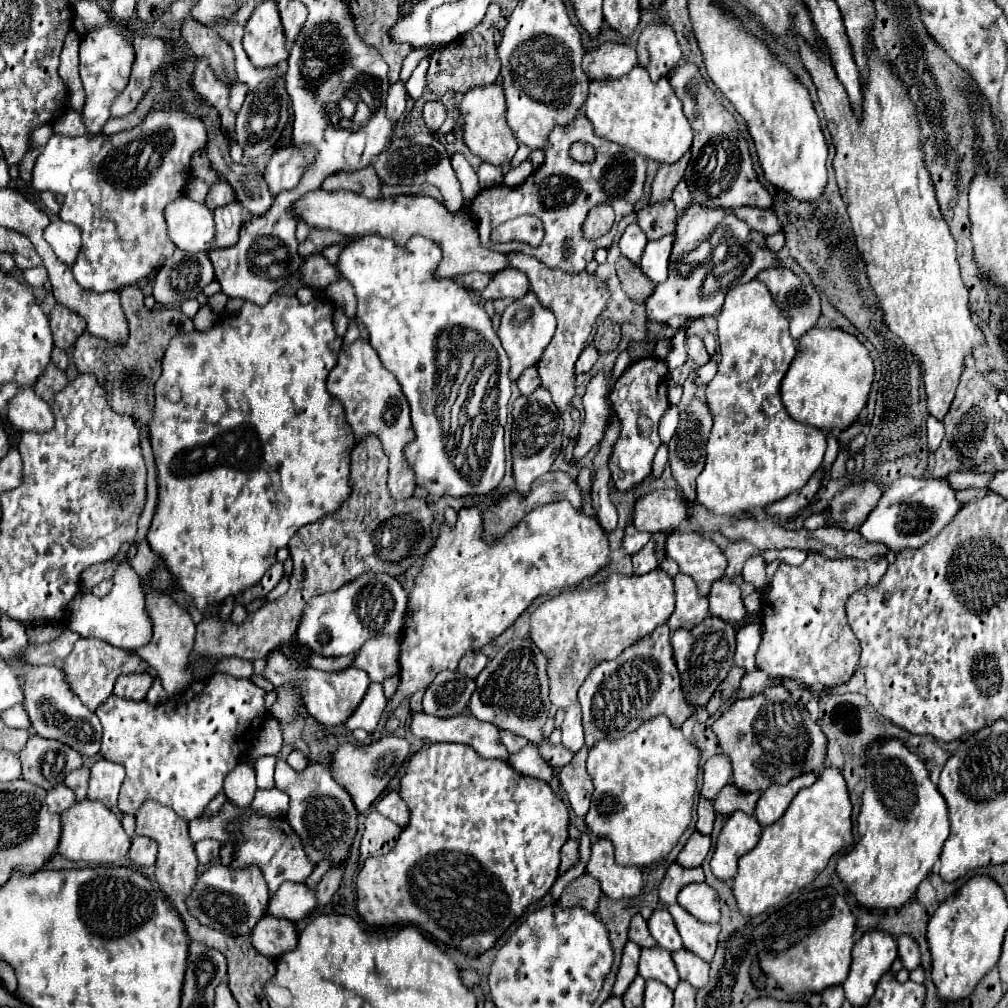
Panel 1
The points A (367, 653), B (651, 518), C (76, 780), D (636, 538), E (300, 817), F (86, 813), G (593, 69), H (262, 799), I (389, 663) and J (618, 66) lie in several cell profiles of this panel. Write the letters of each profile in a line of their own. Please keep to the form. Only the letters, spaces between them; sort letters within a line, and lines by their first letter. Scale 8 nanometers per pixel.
A I
B
C
D
E
F
G J
H

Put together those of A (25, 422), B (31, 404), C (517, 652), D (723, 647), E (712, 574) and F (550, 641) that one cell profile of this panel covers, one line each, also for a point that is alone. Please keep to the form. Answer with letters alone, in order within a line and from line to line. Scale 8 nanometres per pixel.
A B
C
D
E
F

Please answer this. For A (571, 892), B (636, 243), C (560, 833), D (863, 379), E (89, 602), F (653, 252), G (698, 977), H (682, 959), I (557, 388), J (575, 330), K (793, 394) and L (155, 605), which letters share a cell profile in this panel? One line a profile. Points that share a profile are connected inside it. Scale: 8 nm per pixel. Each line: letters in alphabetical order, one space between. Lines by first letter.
A
B
C
D K
E
F
G H
I J
L

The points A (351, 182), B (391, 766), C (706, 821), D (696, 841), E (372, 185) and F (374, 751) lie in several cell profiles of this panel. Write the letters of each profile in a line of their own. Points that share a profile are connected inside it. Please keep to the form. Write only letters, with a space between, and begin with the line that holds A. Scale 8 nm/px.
A E
B F
C
D

